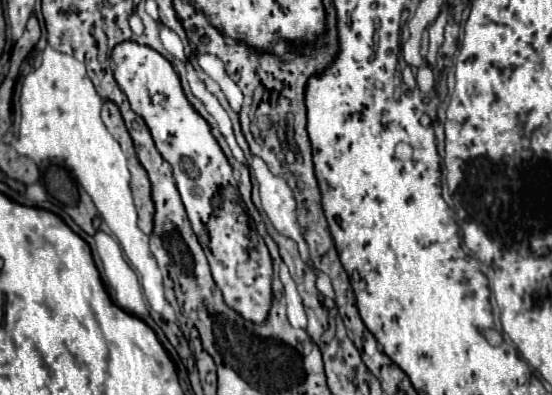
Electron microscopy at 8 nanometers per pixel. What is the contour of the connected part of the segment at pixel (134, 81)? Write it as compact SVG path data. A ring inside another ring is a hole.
M123 41L123 43L113 47L111 57L115 63L113 75L115 75L117 85L127 95L131 109L145 119L147 127L151 129L151 135L155 139L159 153L173 167L173 177L175 177L177 189L181 193L183 205L187 209L187 217L189 217L193 231L197 233L197 237L201 237L205 229L209 231L205 255L209 259L213 279L215 279L217 287L221 289L225 303L233 311L237 311L243 319L257 323L257 325L263 323L269 315L269 307L271 307L271 299L273 299L273 293L271 293L271 275L273 275L271 257L269 257L267 245L261 237L259 237L259 241L251 241L251 237L249 237L249 219L247 219L247 211L243 207L241 195L237 191L237 181L233 179L233 169L231 169L227 157L223 155L221 147L217 145L215 137L211 135L207 121L201 119L201 115L189 105L189 101L181 89L179 75L175 73L171 63L163 55L159 55L155 49L151 49L147 45L139 45L135 41Z

